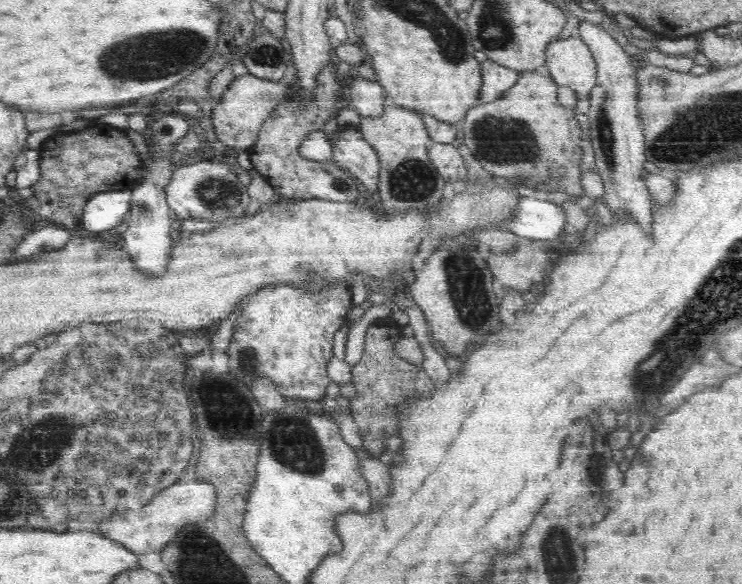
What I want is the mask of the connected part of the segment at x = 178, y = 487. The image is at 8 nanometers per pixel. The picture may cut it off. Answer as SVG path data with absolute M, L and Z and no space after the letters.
M180 479L173 486L160 490L145 507L137 511L124 510L120 516L116 514L111 517L114 520L98 524L94 528L100 534L104 534L104 530L110 530L106 532L106 537L108 534L114 534L114 540L122 538L122 542L126 542L122 545L130 546L130 550L162 550L170 540L176 538L182 526L204 522L214 516L217 494L217 488L210 481Z

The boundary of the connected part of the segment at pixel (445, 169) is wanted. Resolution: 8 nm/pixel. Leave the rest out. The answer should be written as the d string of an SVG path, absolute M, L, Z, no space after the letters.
M432 143L429 146L429 157L438 172L448 182L456 182L459 178L466 178L468 170L460 151L450 144Z

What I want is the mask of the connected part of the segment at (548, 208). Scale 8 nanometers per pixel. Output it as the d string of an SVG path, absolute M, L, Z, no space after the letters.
M545 197L522 198L519 212L503 227L524 240L545 243L557 239L567 226L567 214L561 206Z

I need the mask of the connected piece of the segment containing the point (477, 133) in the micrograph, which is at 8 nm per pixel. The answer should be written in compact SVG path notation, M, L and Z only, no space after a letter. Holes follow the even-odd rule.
M524 71L518 78L518 82L513 86L513 90L506 90L502 98L494 102L480 103L472 106L466 117L459 123L459 130L464 139L464 144L470 148L470 152L482 162L486 170L496 170L490 175L500 175L502 179L514 178L520 173L530 175L536 181L536 189L542 191L562 191L571 195L582 197L582 173L580 172L580 162L582 158L581 128L575 118L575 111L566 108L558 101L558 85L551 76L542 76L538 72ZM538 183L554 183L554 190L547 186L537 186Z

